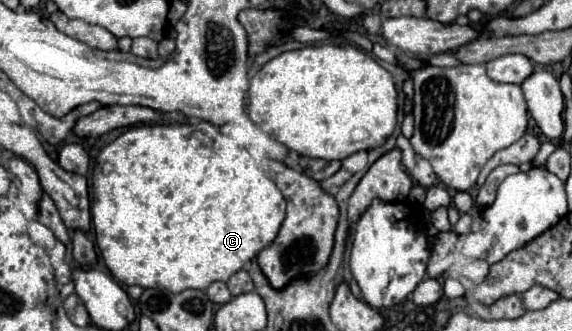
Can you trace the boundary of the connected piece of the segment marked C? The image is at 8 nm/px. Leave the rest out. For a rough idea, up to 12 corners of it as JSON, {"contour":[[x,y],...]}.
{"contour":[[208,121],[106,145],[110,273],[172,293],[272,245],[286,199]]}

